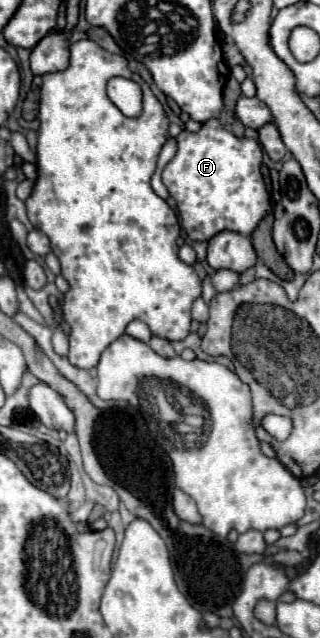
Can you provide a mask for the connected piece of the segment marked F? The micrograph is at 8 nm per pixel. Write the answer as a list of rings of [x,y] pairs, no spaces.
[[[213,118],[195,134],[183,130],[177,136],[177,144],[179,150],[175,158],[163,170],[163,184],[177,202],[187,236],[195,242],[207,242],[223,230],[251,236],[271,210],[271,200],[261,176],[263,152],[259,142],[233,136]]]

